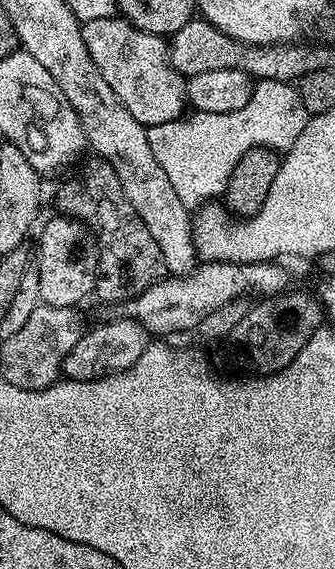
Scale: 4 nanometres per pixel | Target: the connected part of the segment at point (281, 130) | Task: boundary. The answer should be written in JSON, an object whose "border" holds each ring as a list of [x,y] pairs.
{"border":[[[261,78],[252,87],[250,100],[246,100],[243,108],[238,108],[238,112],[229,114],[202,114],[192,112],[187,115],[188,126],[166,126],[158,124],[160,130],[153,126],[147,127],[152,134],[150,146],[156,146],[154,156],[160,154],[158,164],[164,162],[162,172],[170,176],[170,184],[174,184],[174,192],[186,204],[199,203],[200,198],[200,174],[216,174],[220,170],[220,142],[248,142],[244,144],[276,144],[272,142],[284,142],[290,144],[302,136],[302,128],[306,128],[309,120],[309,112],[302,104],[302,96],[299,89],[293,83],[279,82],[273,78]]]}

